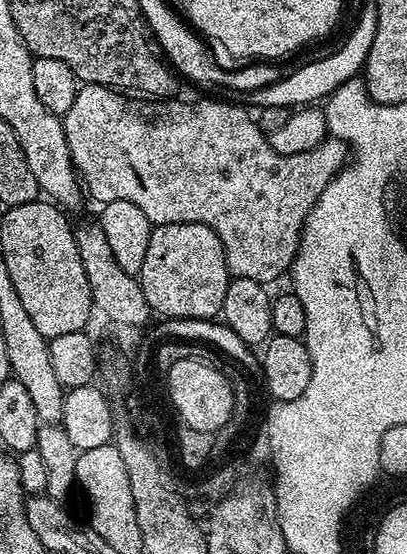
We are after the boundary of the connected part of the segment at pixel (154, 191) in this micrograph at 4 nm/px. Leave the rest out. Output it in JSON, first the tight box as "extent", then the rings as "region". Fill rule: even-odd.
{"extent":[61,84,347,283],"region":[[[83,84],[72,107],[68,107],[61,118],[71,159],[84,182],[85,192],[90,192],[98,203],[136,203],[153,226],[200,223],[216,231],[224,247],[231,278],[271,283],[281,273],[282,276],[289,274],[311,207],[316,199],[320,199],[324,187],[328,187],[330,180],[347,164],[346,142],[327,139],[312,151],[280,155],[270,145],[269,136],[263,133],[257,120],[253,116],[250,118],[241,104],[194,101],[191,105],[181,105],[178,99],[174,99],[159,104],[162,106],[151,117],[145,117],[138,113],[136,106],[130,105],[129,99],[107,85]]]}

